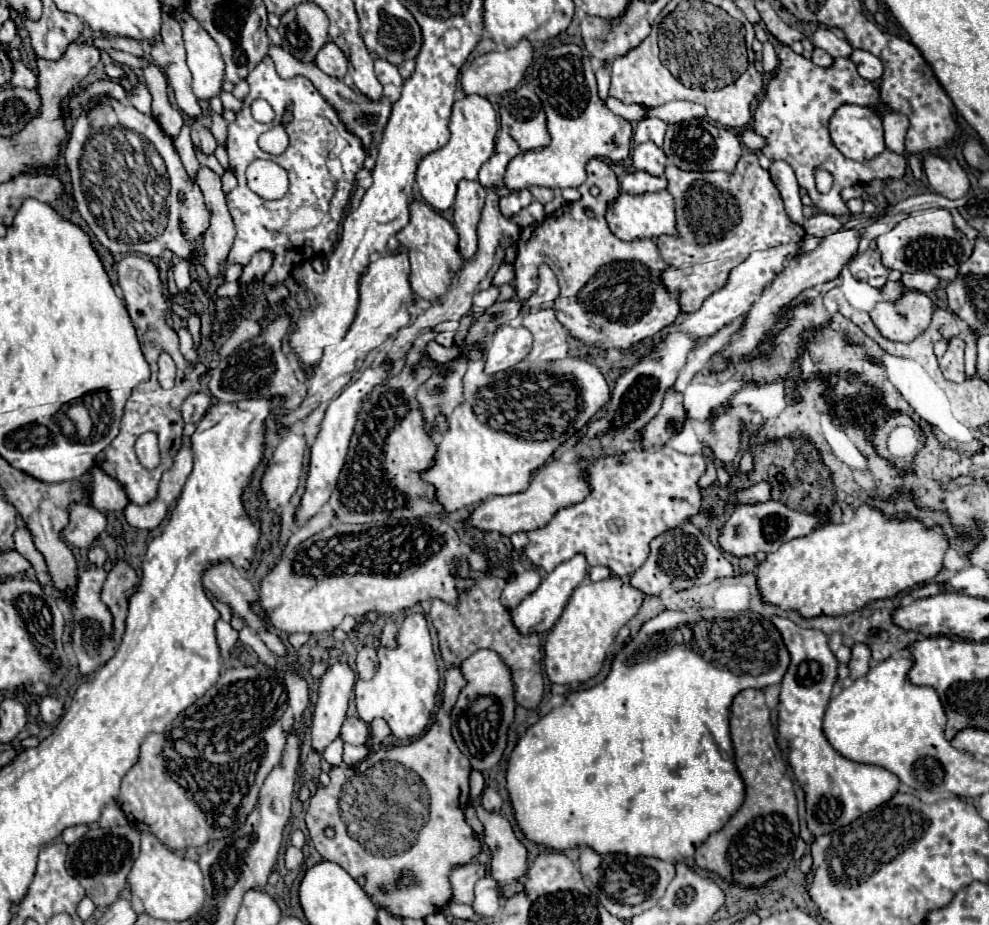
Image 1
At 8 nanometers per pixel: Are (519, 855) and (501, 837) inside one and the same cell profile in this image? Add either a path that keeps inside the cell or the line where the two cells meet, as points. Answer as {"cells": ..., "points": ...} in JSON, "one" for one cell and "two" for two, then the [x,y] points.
{"cells":"one","points":[[507,849]]}

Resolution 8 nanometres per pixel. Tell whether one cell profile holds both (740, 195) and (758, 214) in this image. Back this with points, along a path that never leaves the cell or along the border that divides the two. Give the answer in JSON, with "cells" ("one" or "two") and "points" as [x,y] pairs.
{"cells":"one","points":[[747,208]]}

